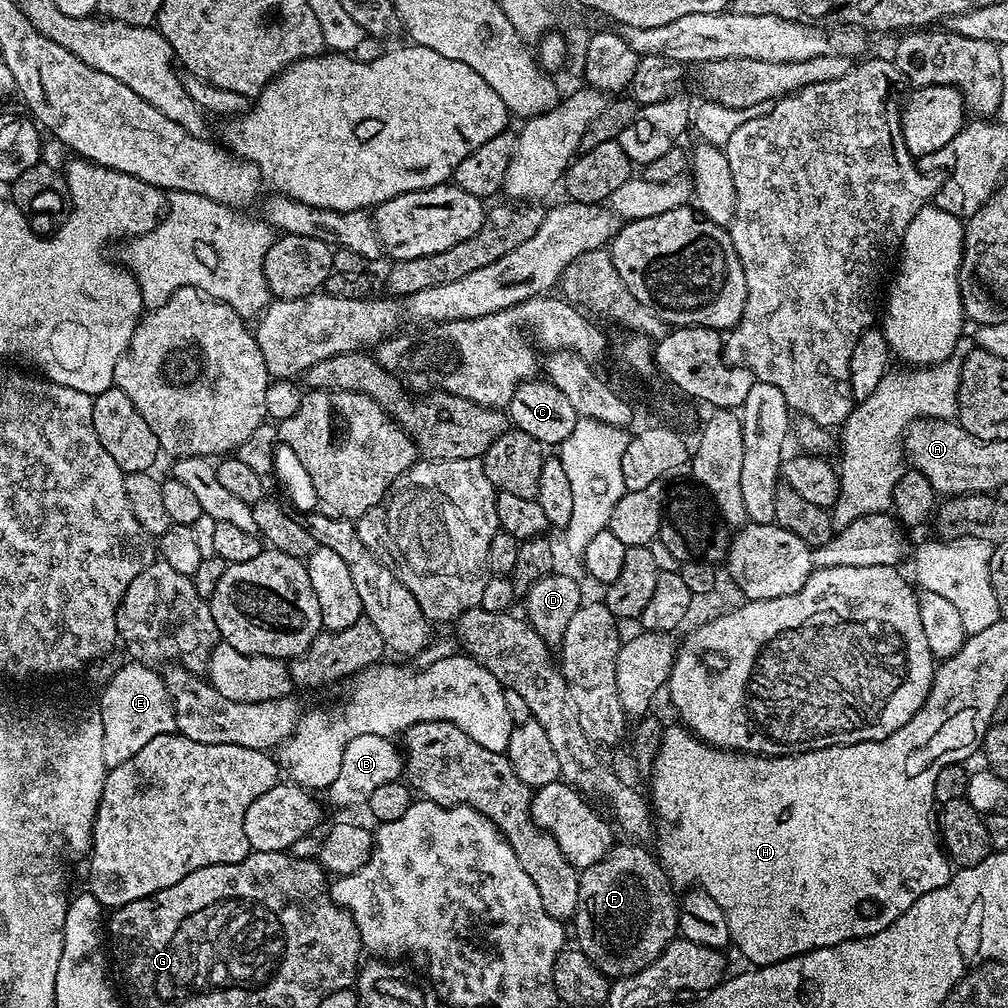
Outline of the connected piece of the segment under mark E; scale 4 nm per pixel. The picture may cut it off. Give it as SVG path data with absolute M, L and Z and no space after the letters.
M127 662L108 680L100 696L98 714L102 718L102 758L119 762L134 758L146 742L158 734L176 732L176 708L164 684L164 677L155 667Z

